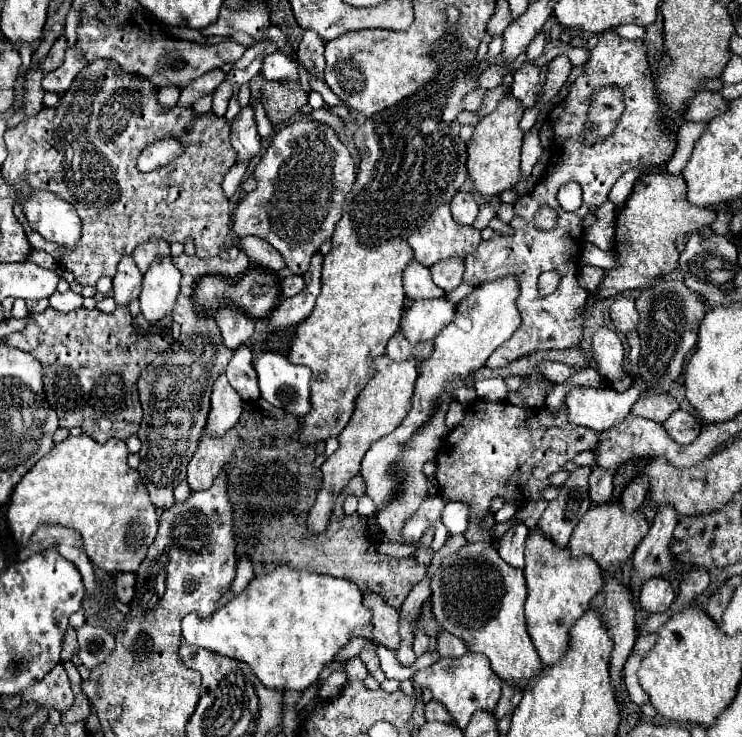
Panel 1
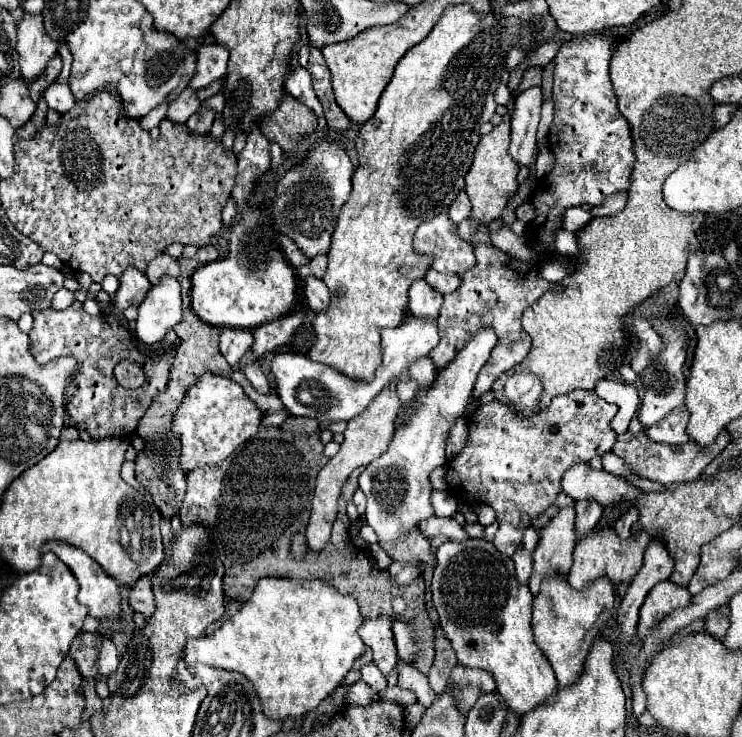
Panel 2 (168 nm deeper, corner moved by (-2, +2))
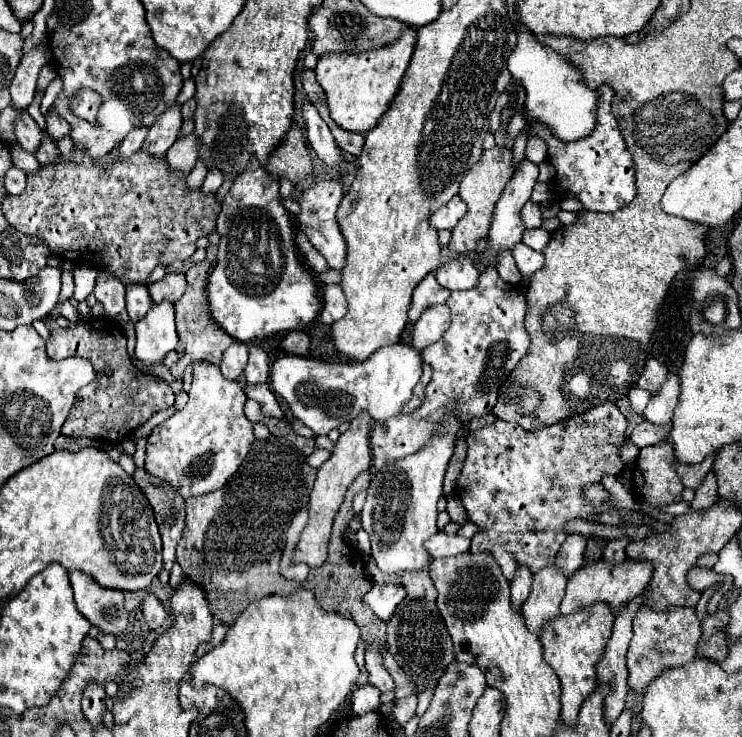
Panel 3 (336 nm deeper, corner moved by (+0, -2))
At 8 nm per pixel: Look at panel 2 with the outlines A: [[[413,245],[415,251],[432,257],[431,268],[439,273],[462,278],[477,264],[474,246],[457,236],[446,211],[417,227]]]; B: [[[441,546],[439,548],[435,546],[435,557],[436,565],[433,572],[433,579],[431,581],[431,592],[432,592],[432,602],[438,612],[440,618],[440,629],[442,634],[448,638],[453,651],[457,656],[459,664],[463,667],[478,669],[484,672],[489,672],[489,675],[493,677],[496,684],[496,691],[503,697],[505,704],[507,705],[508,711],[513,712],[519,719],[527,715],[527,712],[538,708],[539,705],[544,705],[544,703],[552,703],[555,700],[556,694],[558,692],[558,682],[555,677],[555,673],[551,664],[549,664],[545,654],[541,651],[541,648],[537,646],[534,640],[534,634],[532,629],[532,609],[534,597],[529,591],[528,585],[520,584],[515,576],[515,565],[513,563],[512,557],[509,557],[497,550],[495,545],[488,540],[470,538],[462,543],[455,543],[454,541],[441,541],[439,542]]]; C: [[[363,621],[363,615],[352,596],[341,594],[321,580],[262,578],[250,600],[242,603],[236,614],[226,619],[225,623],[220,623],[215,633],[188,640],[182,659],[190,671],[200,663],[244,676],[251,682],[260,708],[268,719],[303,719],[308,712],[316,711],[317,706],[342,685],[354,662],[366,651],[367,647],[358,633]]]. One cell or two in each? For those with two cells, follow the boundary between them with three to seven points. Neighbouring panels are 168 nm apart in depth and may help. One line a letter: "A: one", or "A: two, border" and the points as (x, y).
A: one
B: one
C: one

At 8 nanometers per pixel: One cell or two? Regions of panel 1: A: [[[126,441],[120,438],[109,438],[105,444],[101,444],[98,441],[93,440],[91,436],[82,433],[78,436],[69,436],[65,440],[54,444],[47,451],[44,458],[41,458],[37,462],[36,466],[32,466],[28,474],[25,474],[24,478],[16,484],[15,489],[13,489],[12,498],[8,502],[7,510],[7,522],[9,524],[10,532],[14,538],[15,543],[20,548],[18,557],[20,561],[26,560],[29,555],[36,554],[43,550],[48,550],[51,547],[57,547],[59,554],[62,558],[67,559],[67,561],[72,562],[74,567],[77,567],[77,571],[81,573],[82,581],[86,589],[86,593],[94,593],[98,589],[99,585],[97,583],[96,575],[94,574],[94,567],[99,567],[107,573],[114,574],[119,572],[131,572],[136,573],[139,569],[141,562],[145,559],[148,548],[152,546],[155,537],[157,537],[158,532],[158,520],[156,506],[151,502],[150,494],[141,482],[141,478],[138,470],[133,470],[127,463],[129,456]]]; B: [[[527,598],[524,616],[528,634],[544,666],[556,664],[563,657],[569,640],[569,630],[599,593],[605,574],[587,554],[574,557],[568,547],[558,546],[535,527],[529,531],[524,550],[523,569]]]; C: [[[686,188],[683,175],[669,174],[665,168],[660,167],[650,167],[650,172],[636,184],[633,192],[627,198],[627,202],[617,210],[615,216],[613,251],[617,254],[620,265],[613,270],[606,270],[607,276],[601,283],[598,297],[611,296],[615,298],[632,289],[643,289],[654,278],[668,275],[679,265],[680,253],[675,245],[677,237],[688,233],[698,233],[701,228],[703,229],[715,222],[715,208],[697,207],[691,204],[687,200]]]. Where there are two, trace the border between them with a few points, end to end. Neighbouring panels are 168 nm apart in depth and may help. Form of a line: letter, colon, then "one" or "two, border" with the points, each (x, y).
A: two, border (20, 549), (41, 524), (59, 523), (71, 527), (82, 538), (84, 551), (94, 566)
B: one
C: one

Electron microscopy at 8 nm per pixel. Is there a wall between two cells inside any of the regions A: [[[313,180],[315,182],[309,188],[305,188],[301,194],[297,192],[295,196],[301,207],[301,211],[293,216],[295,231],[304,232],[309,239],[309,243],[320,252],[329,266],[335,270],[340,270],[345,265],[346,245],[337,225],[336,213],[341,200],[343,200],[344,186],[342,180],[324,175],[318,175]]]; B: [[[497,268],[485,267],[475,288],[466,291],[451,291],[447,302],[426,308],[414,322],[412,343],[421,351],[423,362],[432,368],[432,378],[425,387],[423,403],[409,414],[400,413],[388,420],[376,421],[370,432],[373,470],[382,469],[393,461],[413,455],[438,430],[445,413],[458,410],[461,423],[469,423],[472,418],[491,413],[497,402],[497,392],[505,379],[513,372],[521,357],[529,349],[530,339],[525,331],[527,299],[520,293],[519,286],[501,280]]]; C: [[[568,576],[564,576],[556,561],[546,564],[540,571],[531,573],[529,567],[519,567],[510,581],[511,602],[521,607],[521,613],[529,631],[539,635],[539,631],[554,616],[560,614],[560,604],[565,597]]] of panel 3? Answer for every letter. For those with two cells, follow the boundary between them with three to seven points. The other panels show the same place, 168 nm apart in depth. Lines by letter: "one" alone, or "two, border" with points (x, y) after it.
A: one
B: two, border (445, 304), (449, 309), (448, 325), (436, 342), (429, 344), (421, 351)
C: two, border (533, 573), (528, 595), (521, 607)

